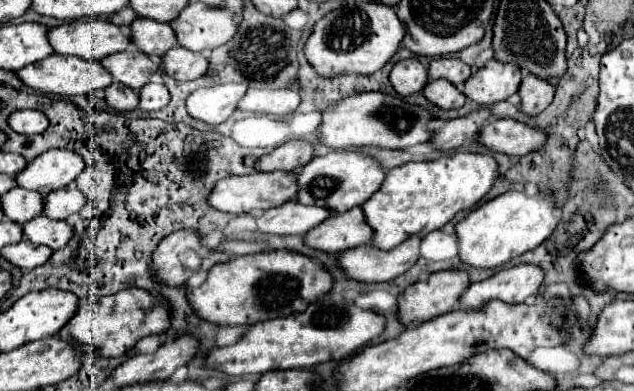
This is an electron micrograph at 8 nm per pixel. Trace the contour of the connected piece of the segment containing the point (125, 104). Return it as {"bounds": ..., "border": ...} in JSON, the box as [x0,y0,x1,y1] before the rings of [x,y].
{"bounds":[106,82,138,112],"border":[[[114,82],[106,88],[106,102],[116,112],[130,112],[138,106],[138,90],[130,90],[120,82]]]}

